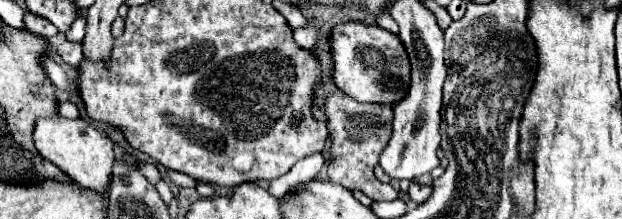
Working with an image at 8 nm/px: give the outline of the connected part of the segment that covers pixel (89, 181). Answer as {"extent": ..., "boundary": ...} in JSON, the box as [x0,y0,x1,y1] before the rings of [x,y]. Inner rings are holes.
{"extent":[34,118,114,194],"boundary":[[[40,118],[34,126],[34,144],[40,156],[56,164],[80,186],[98,190],[102,194],[104,188],[108,188],[114,164],[114,142],[108,136],[100,134],[90,122],[68,118]]]}

